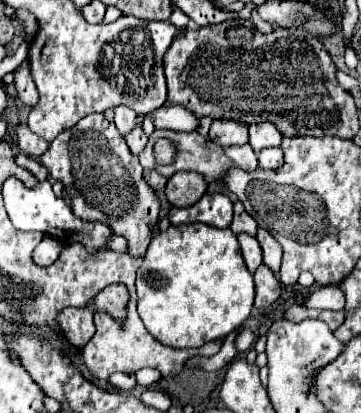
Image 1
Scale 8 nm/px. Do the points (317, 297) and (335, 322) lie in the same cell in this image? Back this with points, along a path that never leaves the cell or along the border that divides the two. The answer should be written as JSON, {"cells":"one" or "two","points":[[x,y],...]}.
{"cells":"two","points":[[316,311],[345,310]]}

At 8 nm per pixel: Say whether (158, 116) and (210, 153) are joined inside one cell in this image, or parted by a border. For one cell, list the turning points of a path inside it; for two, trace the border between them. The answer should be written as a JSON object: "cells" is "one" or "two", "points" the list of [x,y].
{"cells":"two","points":[[155,128],[175,131],[178,133],[197,131]]}

